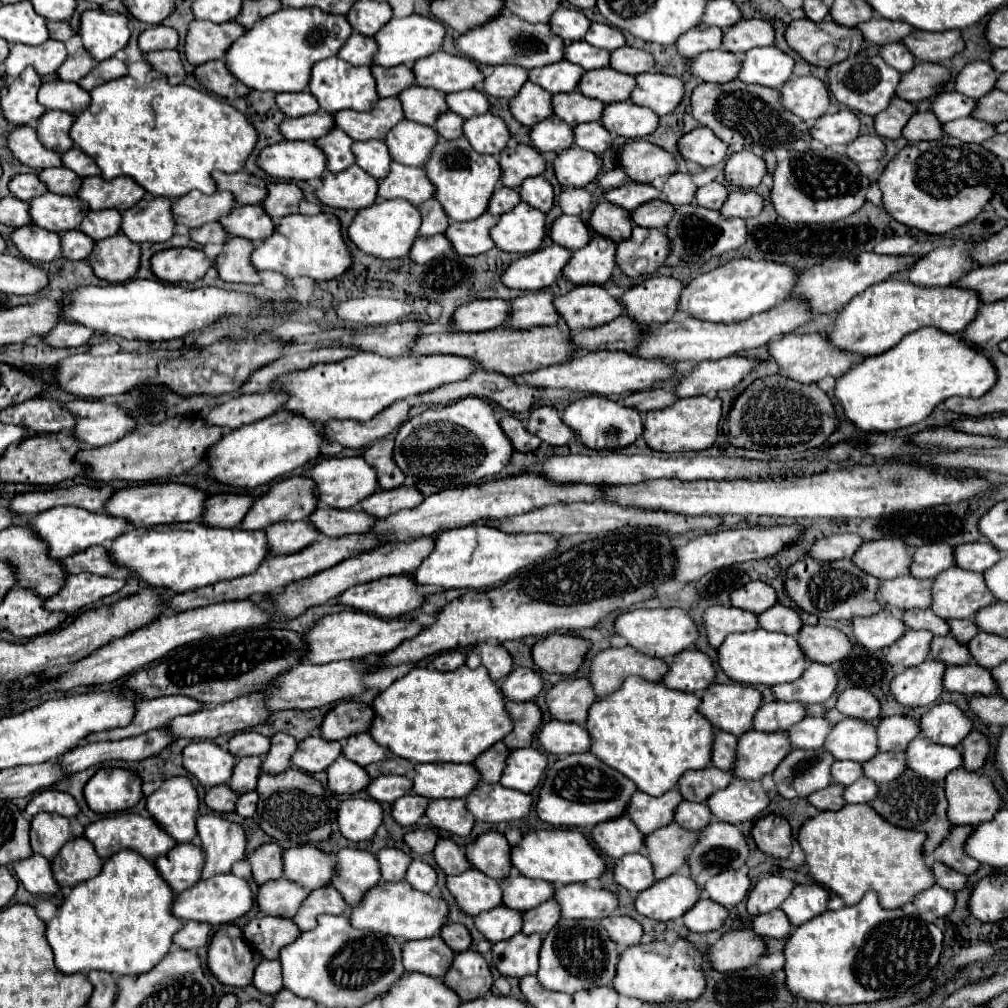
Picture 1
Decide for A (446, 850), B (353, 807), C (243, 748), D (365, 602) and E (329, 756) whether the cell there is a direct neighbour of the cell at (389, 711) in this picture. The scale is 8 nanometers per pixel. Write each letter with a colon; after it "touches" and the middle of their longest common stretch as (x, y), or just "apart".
A: apart
B: apart
C: apart
D: apart
E: apart

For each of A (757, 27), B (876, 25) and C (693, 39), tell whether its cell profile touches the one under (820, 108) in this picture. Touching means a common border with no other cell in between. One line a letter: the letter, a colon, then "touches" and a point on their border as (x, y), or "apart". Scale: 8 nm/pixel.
A: apart
B: apart
C: apart

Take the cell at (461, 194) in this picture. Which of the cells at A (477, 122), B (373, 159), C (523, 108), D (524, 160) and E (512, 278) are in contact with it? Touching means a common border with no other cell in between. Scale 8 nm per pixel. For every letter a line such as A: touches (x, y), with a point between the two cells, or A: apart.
A: touches (477, 150)
B: apart
C: apart
D: touches (501, 170)
E: apart

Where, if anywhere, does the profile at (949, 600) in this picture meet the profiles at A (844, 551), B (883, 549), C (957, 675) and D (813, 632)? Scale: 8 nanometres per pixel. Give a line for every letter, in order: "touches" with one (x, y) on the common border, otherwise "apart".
A: apart
B: apart
C: apart
D: apart

